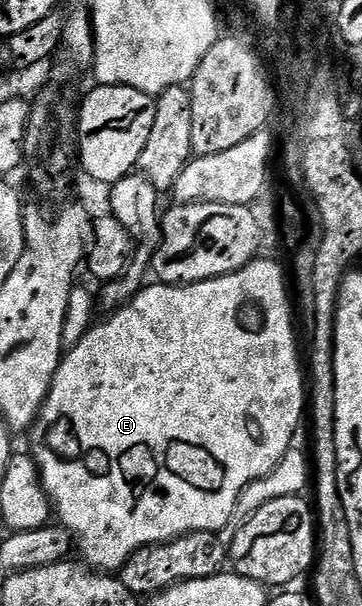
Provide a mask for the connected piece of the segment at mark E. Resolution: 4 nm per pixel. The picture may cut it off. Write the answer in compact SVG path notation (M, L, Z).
M258 257L235 273L198 283L170 285L157 281L154 284L154 287L142 286L125 306L118 307L101 324L90 326L87 334L62 354L45 404L27 435L33 446L31 458L41 474L41 486L49 496L56 522L69 532L76 550L77 547L81 550L80 558L102 573L120 572L125 562L144 547L169 543L180 535L196 531L220 533L227 521L233 519L241 490L271 473L294 446L293 434L301 423L301 414L307 411L307 379L303 374L302 356L301 359L297 356L289 291L285 288L285 275L275 260Z

